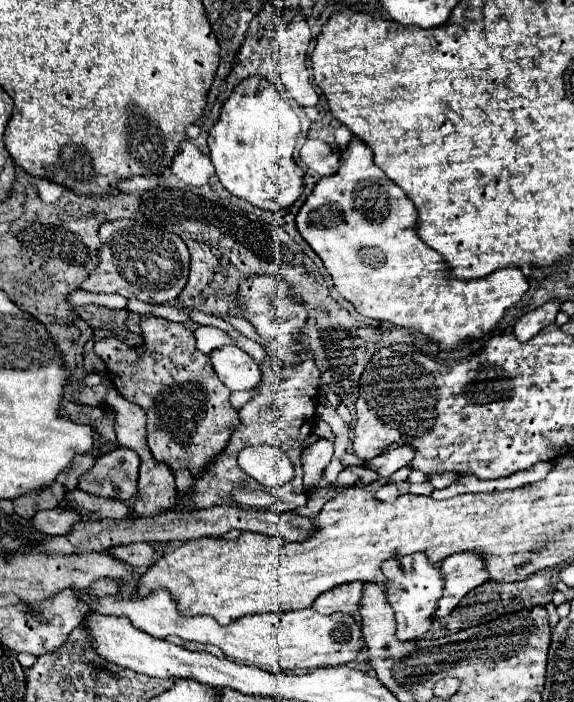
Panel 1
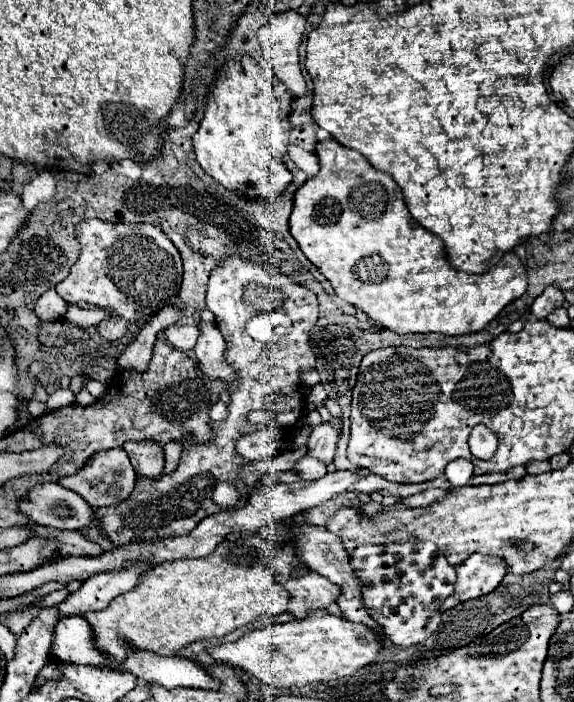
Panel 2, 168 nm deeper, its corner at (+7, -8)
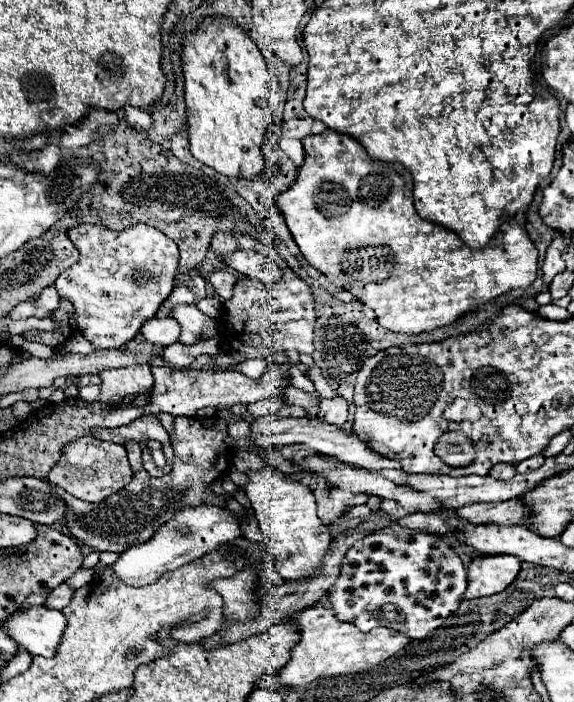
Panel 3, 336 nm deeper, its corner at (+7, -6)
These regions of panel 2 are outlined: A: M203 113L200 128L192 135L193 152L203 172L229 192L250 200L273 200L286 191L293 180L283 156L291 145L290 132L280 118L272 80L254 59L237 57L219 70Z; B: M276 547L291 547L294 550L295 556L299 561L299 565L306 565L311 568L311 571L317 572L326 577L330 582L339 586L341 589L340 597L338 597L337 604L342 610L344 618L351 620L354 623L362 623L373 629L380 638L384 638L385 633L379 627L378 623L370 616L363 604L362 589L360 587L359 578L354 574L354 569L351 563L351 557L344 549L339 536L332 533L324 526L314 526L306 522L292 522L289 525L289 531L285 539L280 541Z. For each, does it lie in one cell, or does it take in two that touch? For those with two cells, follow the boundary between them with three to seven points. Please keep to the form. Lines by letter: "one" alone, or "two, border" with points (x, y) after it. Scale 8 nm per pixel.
A: one
B: one

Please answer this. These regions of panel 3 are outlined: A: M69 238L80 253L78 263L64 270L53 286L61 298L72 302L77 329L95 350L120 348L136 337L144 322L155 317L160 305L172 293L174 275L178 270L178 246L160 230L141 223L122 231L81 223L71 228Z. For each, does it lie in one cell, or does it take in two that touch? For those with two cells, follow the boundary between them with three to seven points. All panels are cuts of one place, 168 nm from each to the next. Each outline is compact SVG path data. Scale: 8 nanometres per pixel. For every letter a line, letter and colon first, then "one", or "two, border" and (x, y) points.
A: one

